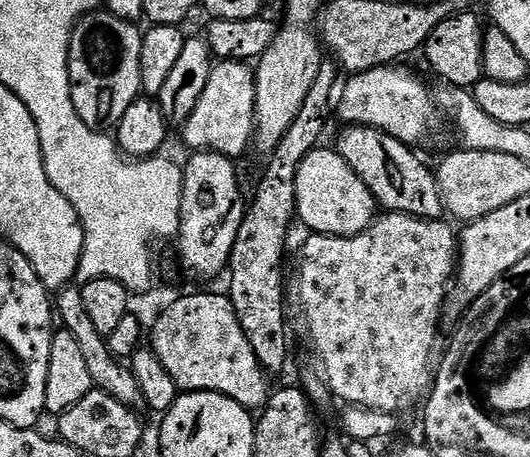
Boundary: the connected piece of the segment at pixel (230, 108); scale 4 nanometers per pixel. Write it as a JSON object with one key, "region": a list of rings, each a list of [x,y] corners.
{"region":[[[214,62],[203,97],[199,97],[195,109],[191,109],[191,117],[180,128],[182,141],[190,152],[214,151],[237,161],[251,147],[256,126],[254,68],[249,63]]]}

